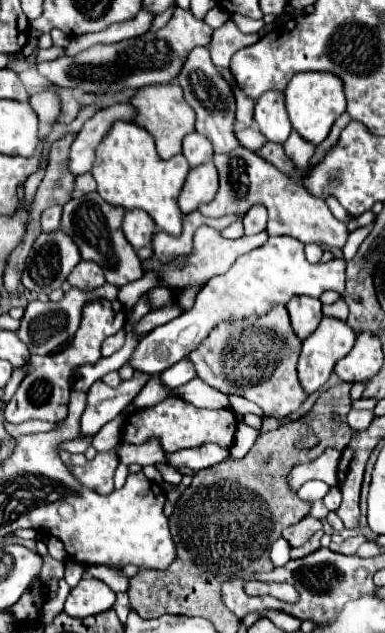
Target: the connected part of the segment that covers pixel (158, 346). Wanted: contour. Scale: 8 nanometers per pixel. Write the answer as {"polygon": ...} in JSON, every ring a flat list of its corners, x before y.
{"polygon":[[269,237,263,247,241,255,227,273,213,277,199,291,195,305,189,311,143,337,127,363,139,373,163,373,187,357,221,321,235,321,247,315,265,315,273,305,287,305,287,301,295,295,319,297,323,291,337,291,343,297,345,261,331,259,329,263,309,263,303,247,305,245,293,237]]}

